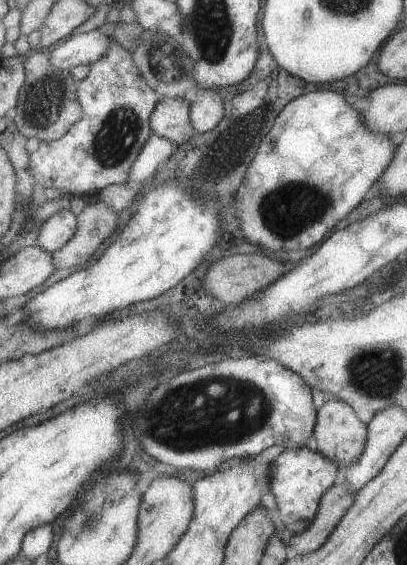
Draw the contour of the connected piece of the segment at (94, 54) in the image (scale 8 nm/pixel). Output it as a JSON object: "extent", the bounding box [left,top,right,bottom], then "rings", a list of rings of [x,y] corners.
{"extent":[52,29,112,70],"rings":[[[100,29],[73,35],[69,40],[54,46],[52,62],[61,69],[71,70],[79,64],[93,65],[111,49],[112,38],[105,36]]]}

